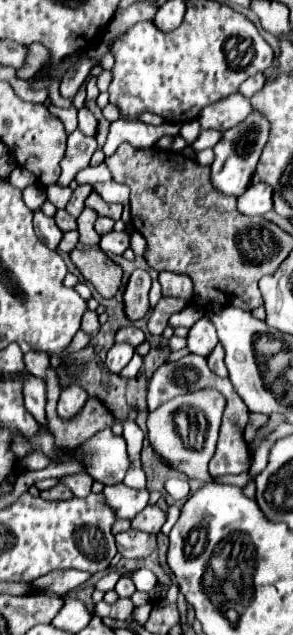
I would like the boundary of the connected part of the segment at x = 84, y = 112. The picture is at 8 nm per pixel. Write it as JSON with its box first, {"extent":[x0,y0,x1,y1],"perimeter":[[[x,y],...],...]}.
{"extent":[78,108,96,136],"perimeter":[[[88,108],[78,110],[78,130],[82,130],[86,136],[96,134],[96,118],[92,116],[92,112]]]}

